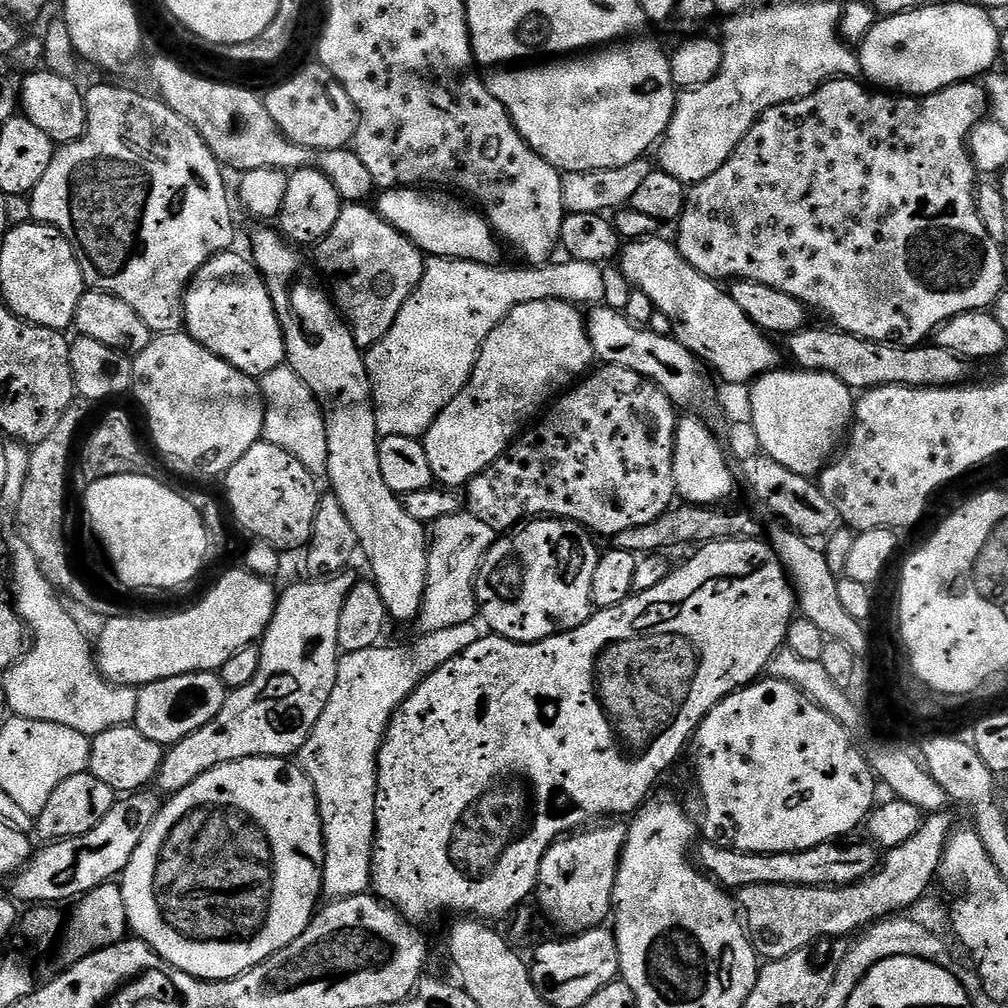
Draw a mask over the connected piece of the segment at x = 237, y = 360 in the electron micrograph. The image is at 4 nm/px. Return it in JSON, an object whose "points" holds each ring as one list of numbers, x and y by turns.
{"points":[[236,250,220,252,210,257,197,270,184,298,184,323,188,335,193,336,202,346,206,346,206,350,218,354,218,358,242,370,242,374,259,378,285,363,284,334,278,322,278,314,274,310,274,302,264,284,264,277,260,275,260,269,254,266,247,255,244,256,239,256]]}

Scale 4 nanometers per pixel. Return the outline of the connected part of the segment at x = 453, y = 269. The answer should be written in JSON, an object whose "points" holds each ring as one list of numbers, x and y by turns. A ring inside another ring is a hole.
{"points":[[446,256,431,257,424,265,422,282,414,294,398,310,394,326,380,339,374,347,367,349,366,363,368,376,372,379,372,402,376,406,376,426,384,436,423,437,438,414,458,398,466,386,478,354,490,338,494,326,498,326,514,310,526,302,543,300,561,300,577,306,600,306,604,304,606,294,603,267,590,262,578,262,565,259,565,264,549,262,539,266,519,266,504,268,491,264,475,264,469,260,449,260]]}

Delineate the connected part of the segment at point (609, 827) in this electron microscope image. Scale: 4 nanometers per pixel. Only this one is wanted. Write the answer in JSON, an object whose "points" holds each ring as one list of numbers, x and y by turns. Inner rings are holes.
{"points":[[604,822,604,823,601,823,599,826,592,826,592,827,589,827,587,830,580,830,580,831,577,831,575,834,569,834,569,835,557,840,556,843,553,844,552,849,550,849,550,851,548,853,546,853,545,856,542,858,542,866,540,867,540,879,538,881,538,897,540,896,540,904,541,904,541,905,539,904,539,907,542,909,542,912,543,912,542,907,544,907,545,914,548,915,549,918,552,919,553,922,556,923,557,926,560,927,562,931,564,931,564,932,561,932,561,933,564,933,564,934,579,934,579,933,582,933,582,932,589,932,590,929,592,929,592,928,601,927,601,925,603,925,605,923,604,919,606,919,607,916,608,916,608,919,609,919,610,913,613,911,612,895,614,894,614,882,616,881,616,875,618,874,618,866,620,865,620,855,623,854,623,852,624,852,624,843,626,842,627,837,628,837,628,829,627,829,627,827,625,827,625,825,623,823,620,823,620,822]]}

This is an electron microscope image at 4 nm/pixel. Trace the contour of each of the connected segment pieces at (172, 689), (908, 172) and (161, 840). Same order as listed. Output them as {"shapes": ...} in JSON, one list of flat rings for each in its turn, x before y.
{"shapes":[[[191,672,174,678,145,684,138,691,138,710,134,727,150,742,165,746,178,743,182,738,202,730,222,710,229,689,224,687,216,672]],[[837,78,835,80,827,80,825,84,818,90,814,90,814,94,810,94,801,100,794,102,786,102,779,104,773,108,767,108,752,129,746,134,746,138,742,138,742,142,734,150,734,154,722,166,722,170,714,170,714,174,710,174,710,178,706,178,700,184,691,185,688,201,682,210,678,223,675,225,676,236,674,235,674,243,676,249,682,254,682,258,686,258,686,262,690,262,690,266,694,266,694,270,698,270,706,278,717,282,735,282,738,280,752,280,755,284,765,284,774,290,782,290,786,294,790,294,794,299,801,300,809,309,821,312,824,316,829,316,831,327,838,328,842,332,849,332,858,338,866,338,867,340,883,340,901,346,920,346,925,343,924,340,933,335,939,329,940,325,945,324,948,320,953,320,955,316,961,316,964,312,979,312,981,310,991,309,993,302,998,298,998,294,1005,291,1004,284,1004,251,1005,249,998,242,994,242,994,238,990,238,990,234,986,234,986,226,982,226,982,218,978,218,978,210,976,209,976,190,978,187,978,173,975,164,972,163,972,155,968,152,968,136,974,130,974,126,985,119,986,113,989,111,988,93,983,87,976,82,965,82,955,84,949,88,938,90,929,96,914,97,905,96,903,94,889,95,884,90,873,90,871,87,863,88,861,81,856,78]],[[283,756,242,758,229,764,219,764,214,770,202,774,202,778,194,778,194,782,186,786,186,790,173,792,163,801,150,830,146,830,142,842,138,842,138,850,134,850,130,862,124,867,119,886,126,902,129,929,139,939,147,942,162,959,178,966,178,970,186,970,186,974,200,980,229,980,258,966,275,952,281,952,286,946,290,946,294,938,301,936,312,925,312,918,322,900,324,835,320,821,320,804,316,800,310,778,299,763]]]}

